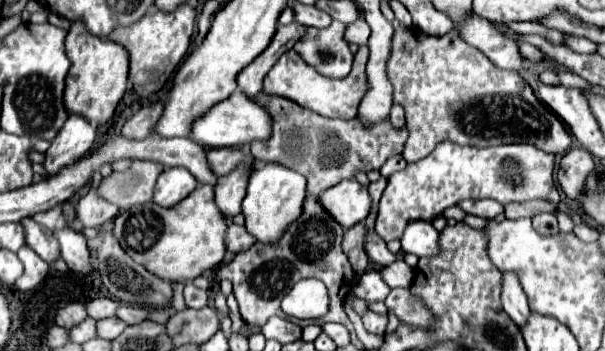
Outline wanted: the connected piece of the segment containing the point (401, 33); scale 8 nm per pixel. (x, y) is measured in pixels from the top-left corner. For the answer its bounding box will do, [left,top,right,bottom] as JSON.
[386,20,570,162]

